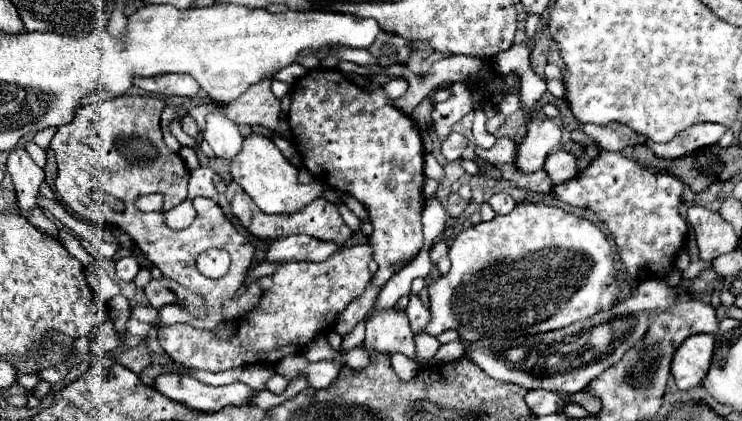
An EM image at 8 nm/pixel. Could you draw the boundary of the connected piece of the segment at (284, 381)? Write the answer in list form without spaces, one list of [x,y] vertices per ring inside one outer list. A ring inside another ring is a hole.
[[[274,374],[274,376],[268,380],[266,388],[268,388],[270,392],[282,394],[282,392],[288,388],[288,384],[290,384],[290,380],[288,380],[288,378],[284,378],[284,376],[280,376],[280,374]]]

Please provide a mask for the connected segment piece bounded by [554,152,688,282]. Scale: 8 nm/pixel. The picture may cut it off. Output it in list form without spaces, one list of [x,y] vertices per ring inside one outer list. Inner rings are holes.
[[[602,152],[594,164],[572,178],[572,182],[558,184],[554,188],[556,198],[570,206],[588,208],[600,216],[614,236],[628,280],[636,282],[640,268],[648,268],[652,274],[664,274],[666,266],[672,264],[672,258],[686,242],[688,226],[678,212],[684,184],[668,174],[652,174],[616,152]]]

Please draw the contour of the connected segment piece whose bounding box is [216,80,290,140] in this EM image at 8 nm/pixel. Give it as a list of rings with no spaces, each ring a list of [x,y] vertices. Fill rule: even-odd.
[[[262,80],[248,88],[240,98],[216,104],[216,108],[236,124],[260,124],[282,132],[290,140],[290,126],[280,120],[280,100],[272,94],[270,82],[272,80]]]

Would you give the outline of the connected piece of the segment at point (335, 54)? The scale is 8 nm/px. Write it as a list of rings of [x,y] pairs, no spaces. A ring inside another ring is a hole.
[[[334,48],[330,52],[330,56],[324,60],[324,64],[328,68],[332,68],[332,66],[336,66],[338,60],[348,60],[348,62],[354,62],[354,64],[366,66],[366,68],[374,68],[378,64],[378,60],[368,50],[354,50],[354,48]]]

